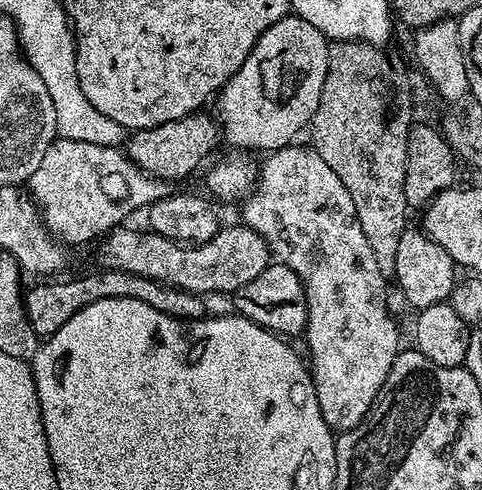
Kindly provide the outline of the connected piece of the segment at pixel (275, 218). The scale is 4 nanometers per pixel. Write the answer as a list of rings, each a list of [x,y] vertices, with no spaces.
[[[296,142],[287,148],[270,153],[264,159],[267,161],[258,165],[255,185],[247,193],[241,204],[243,207],[241,220],[262,238],[264,244],[271,249],[272,257],[278,263],[289,266],[289,270],[293,270],[293,274],[297,274],[297,278],[303,283],[303,290],[307,299],[305,337],[307,336],[308,353],[306,352],[306,355],[309,357],[311,380],[315,383],[317,406],[321,408],[321,418],[325,418],[328,426],[336,433],[342,434],[360,424],[367,411],[373,406],[385,378],[389,378],[389,370],[401,351],[399,328],[391,318],[390,310],[387,309],[388,281],[381,274],[381,270],[377,270],[377,261],[373,259],[373,250],[369,250],[369,242],[366,240],[365,234],[361,234],[361,222],[357,222],[357,214],[353,210],[353,198],[349,198],[349,190],[345,190],[345,186],[341,186],[341,178],[337,178],[337,174],[333,174],[333,170],[329,170],[329,166],[325,166],[325,158],[321,158],[321,154],[317,154],[314,148],[310,146],[302,148],[301,144]]]

